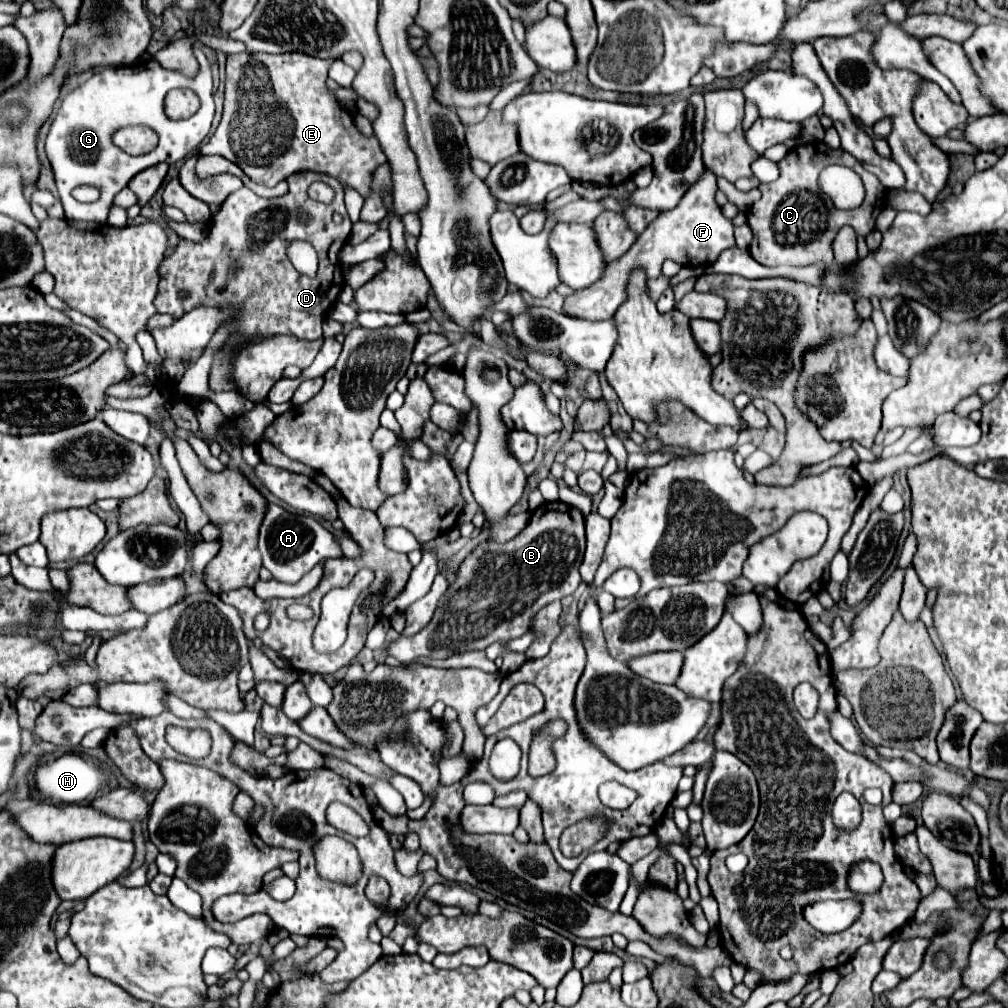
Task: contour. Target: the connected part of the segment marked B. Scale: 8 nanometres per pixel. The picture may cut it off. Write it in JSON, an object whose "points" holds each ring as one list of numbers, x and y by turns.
{"points":[[541,506,531,514,529,524,509,542,493,544,493,540,481,542,457,568,453,584,437,602,431,622,411,638,397,638,387,646,387,656,393,656,401,664,413,662,415,658,449,658,451,652,485,650,497,640,513,640,529,630,531,618,549,602,571,596,581,584,579,566,585,552,585,520,577,508]]}

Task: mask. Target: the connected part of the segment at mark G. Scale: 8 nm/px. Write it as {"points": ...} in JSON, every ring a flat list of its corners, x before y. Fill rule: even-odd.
{"points":[[195,48,195,58,199,62,199,74,189,78,177,70,167,70,159,62,149,60,135,66,119,66,119,68,103,68,95,72,87,82,77,86,73,92,61,98,61,106,51,124,51,130,45,140,45,152,53,168,53,176,57,182,57,190,65,208,65,216,69,220,85,220,105,224,109,208,117,192,121,192,129,180,159,162,175,164,181,158,189,156,209,134,215,102,213,102,213,82,211,82,211,66,205,54],[171,88,191,88,201,96,201,108,187,120,171,120,163,112,165,94],[125,126,147,126,157,136,159,142,155,150,131,156,113,144,113,134],[77,186,95,186,101,196,95,204,81,204,71,196,71,190]]}

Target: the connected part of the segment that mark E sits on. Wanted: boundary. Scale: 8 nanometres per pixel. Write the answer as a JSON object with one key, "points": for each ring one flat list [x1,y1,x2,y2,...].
{"points":[[299,52,289,54,229,54,227,56,227,86,225,86,225,110,221,124,205,146,203,154,219,154,235,162,253,182,263,186,275,186,289,174,301,170,325,172,337,178,341,184,353,186,361,196,371,190,371,174,385,162,385,154,375,136,367,138,359,134,347,108,327,90,327,70,333,60,321,60]]}

